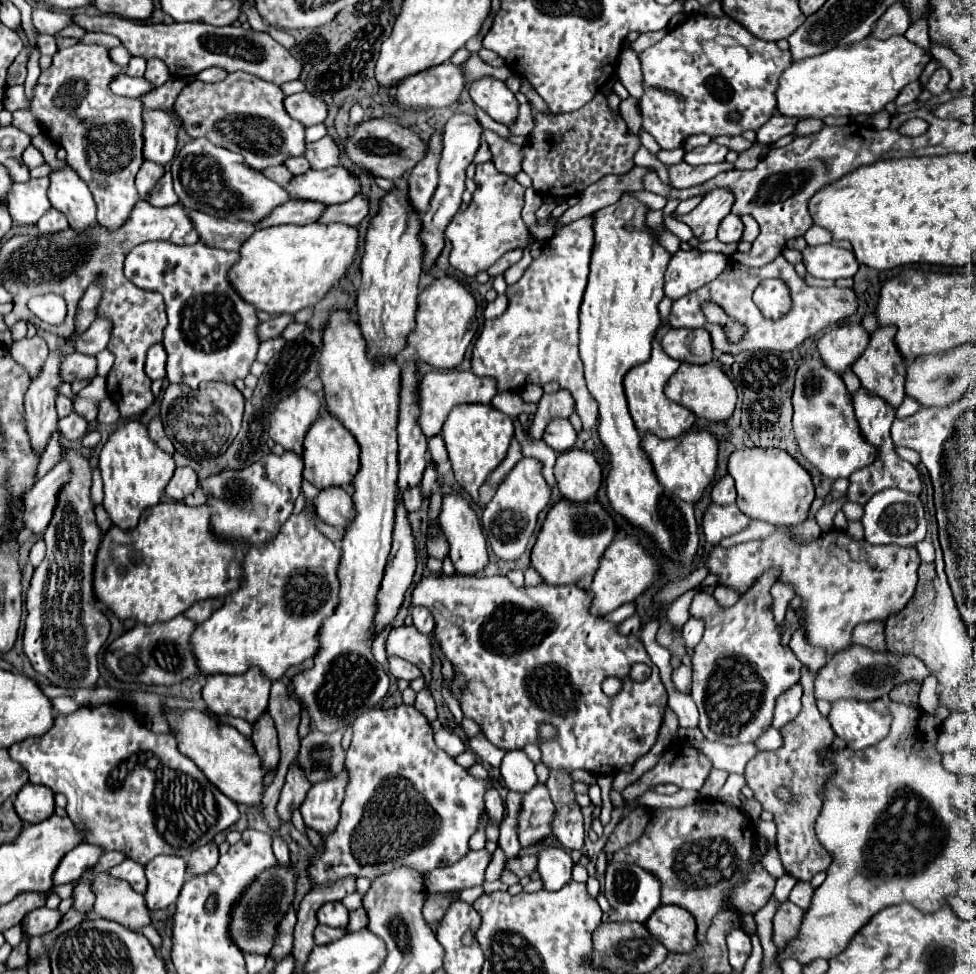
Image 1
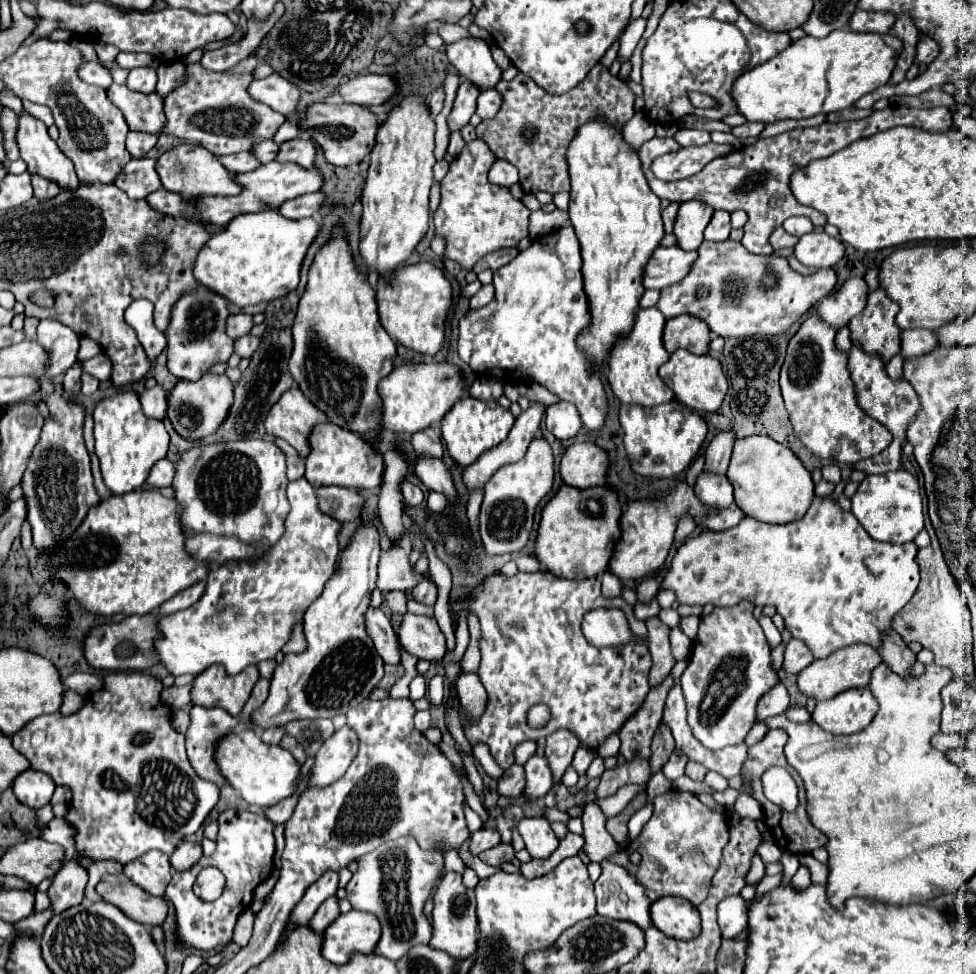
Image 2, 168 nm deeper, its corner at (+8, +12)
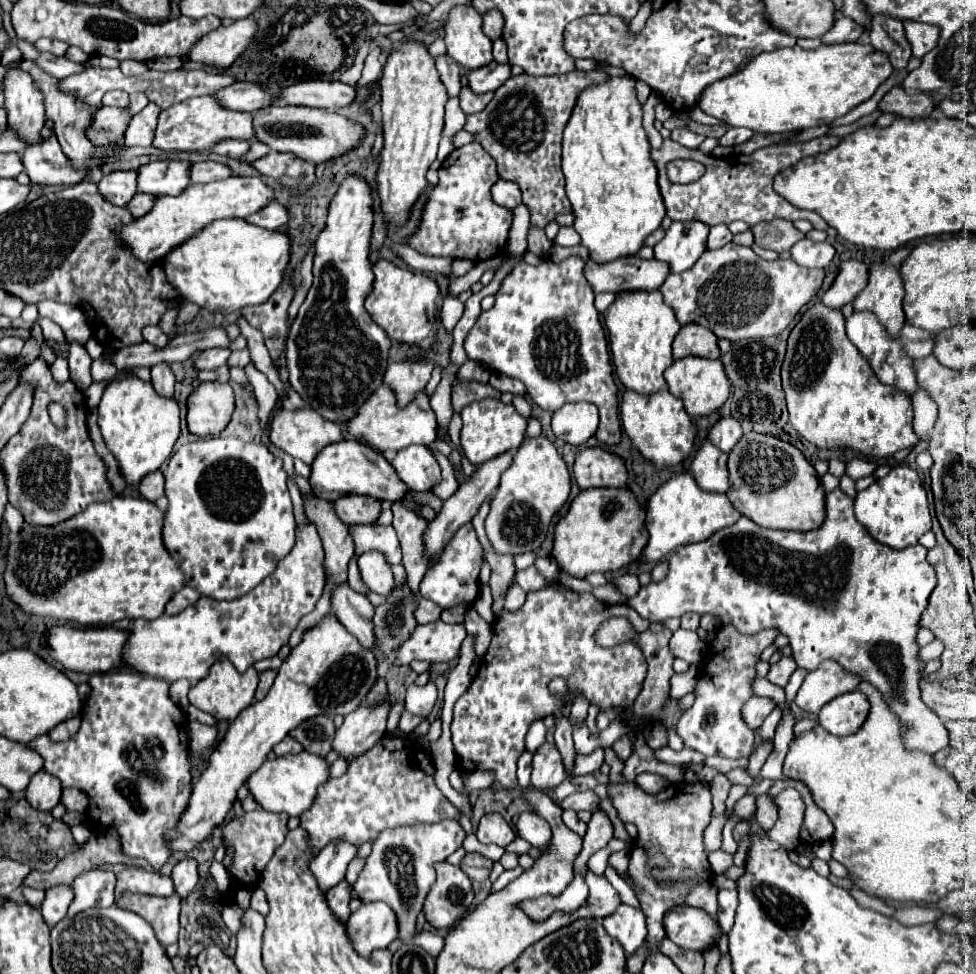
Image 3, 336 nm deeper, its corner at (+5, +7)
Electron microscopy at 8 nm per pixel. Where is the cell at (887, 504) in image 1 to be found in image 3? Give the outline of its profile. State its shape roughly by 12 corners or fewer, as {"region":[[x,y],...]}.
{"region":[[896,465],[854,515],[896,551],[932,527],[922,479]]}

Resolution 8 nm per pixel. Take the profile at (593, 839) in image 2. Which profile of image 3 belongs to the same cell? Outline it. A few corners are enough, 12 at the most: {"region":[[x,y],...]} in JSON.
{"region":[[628,851],[612,853],[608,863],[624,877],[628,869]]}

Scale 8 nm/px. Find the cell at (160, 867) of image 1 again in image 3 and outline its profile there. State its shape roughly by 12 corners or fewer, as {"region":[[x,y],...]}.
{"region":[[126,867],[116,875],[116,901],[124,891],[168,897],[172,879]]}

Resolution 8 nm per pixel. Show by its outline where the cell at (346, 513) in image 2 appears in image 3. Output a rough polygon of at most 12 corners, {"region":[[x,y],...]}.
{"region":[[340,497],[334,503],[346,525],[374,523],[380,501],[372,497]]}

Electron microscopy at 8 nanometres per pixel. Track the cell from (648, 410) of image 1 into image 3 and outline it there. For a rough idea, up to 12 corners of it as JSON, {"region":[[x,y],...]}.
{"region":[[618,293],[606,327],[622,385],[666,385],[680,323],[662,293]]}

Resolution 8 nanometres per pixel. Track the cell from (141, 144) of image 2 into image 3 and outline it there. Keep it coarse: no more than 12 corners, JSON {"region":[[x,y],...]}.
{"region":[[148,103],[124,133],[128,147],[152,147],[162,109]]}

